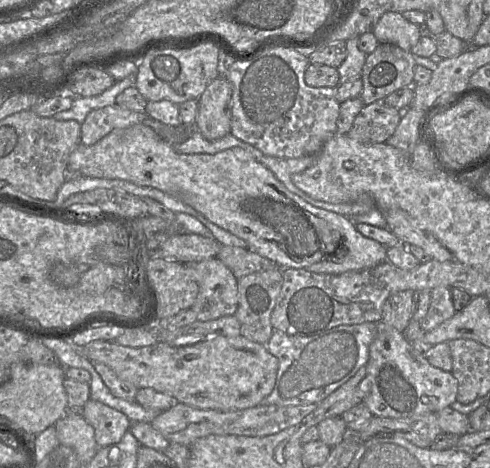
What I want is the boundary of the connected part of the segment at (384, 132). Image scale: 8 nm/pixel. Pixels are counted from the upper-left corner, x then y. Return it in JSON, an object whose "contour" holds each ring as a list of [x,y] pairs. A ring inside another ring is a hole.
{"contour":[[[384,102],[364,105],[347,135],[365,145],[385,143],[395,132],[402,113]]]}

